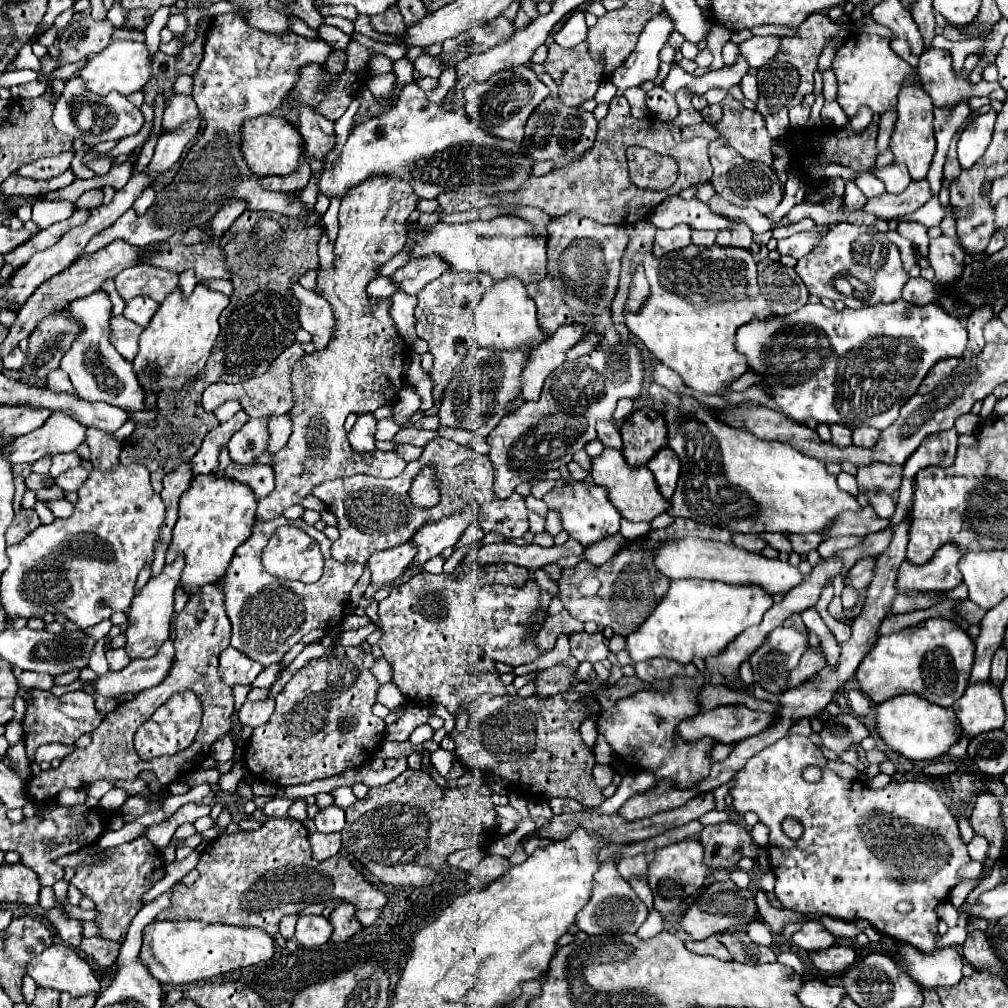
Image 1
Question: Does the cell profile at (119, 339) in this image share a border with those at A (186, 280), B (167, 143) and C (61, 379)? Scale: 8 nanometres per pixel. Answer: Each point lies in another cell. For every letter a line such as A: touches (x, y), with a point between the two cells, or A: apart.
A: apart
B: apart
C: apart

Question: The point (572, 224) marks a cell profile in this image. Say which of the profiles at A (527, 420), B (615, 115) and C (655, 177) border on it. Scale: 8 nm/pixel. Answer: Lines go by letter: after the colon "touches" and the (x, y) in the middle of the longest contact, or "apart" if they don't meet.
A: touches (610, 348)
B: touches (590, 218)
C: apart

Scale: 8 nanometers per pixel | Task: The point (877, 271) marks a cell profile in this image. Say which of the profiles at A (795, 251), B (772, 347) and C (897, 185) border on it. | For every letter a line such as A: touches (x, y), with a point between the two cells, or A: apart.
A: touches (812, 248)
B: touches (872, 306)
C: apart

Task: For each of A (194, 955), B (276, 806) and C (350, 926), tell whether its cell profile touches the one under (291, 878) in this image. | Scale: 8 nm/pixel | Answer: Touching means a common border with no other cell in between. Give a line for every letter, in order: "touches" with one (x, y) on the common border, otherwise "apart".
A: touches (226, 924)
B: touches (275, 817)
C: touches (348, 903)

